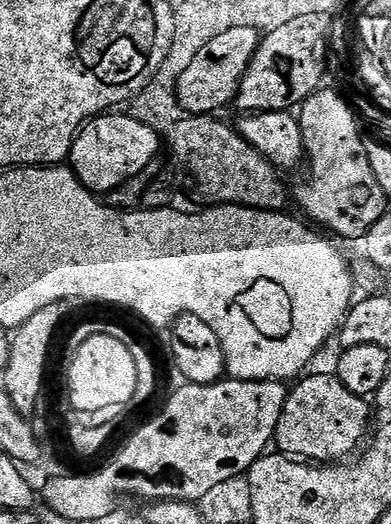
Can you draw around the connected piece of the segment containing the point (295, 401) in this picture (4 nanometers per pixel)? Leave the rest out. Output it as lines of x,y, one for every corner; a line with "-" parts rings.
334,374
307,376
295,385
297,388
289,391
282,418
276,427
275,447
280,447
277,449
283,455
304,462
343,461
353,455
351,452
356,447
359,449
365,443
364,423
370,420
369,401
358,394
350,394

